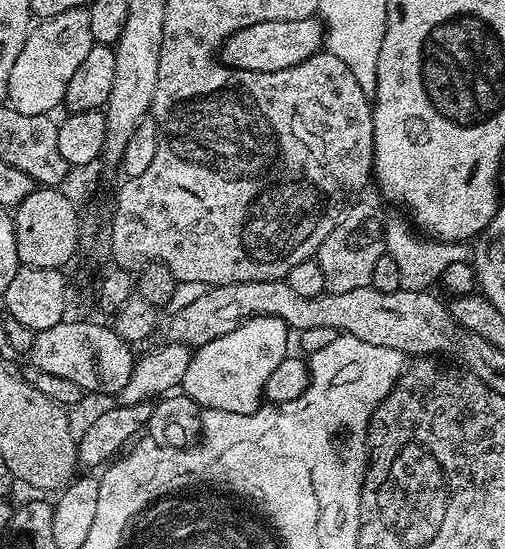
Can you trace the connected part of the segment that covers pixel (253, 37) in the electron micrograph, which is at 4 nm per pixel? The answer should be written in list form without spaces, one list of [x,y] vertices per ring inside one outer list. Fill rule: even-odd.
[[[318,16],[305,19],[273,19],[269,23],[253,23],[229,35],[223,43],[221,61],[232,69],[285,71],[285,67],[297,67],[297,63],[320,52],[324,45],[323,22]]]

